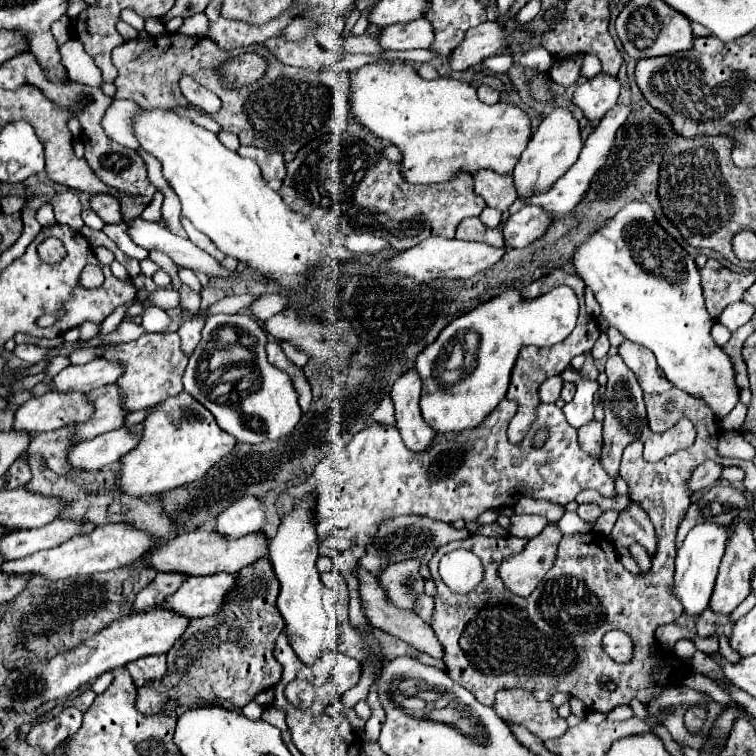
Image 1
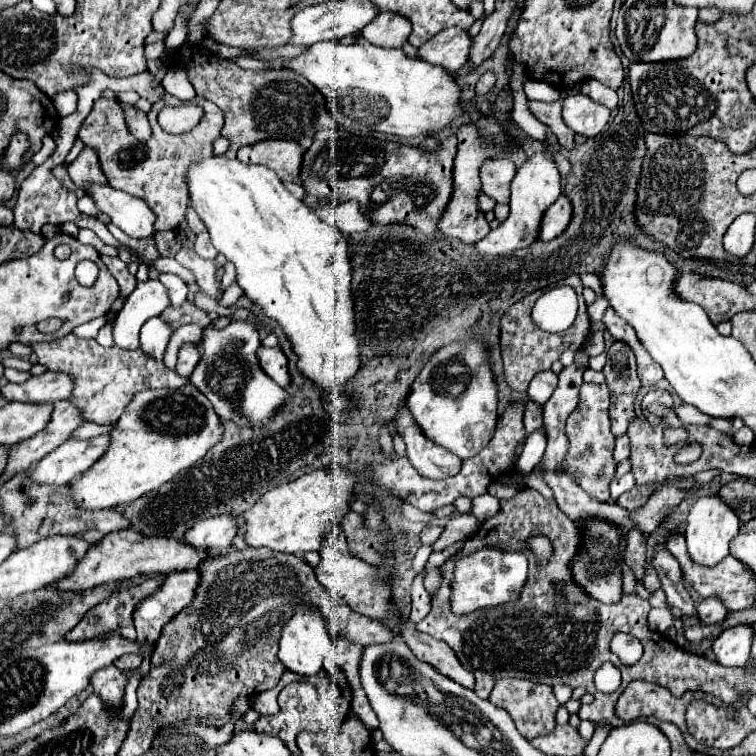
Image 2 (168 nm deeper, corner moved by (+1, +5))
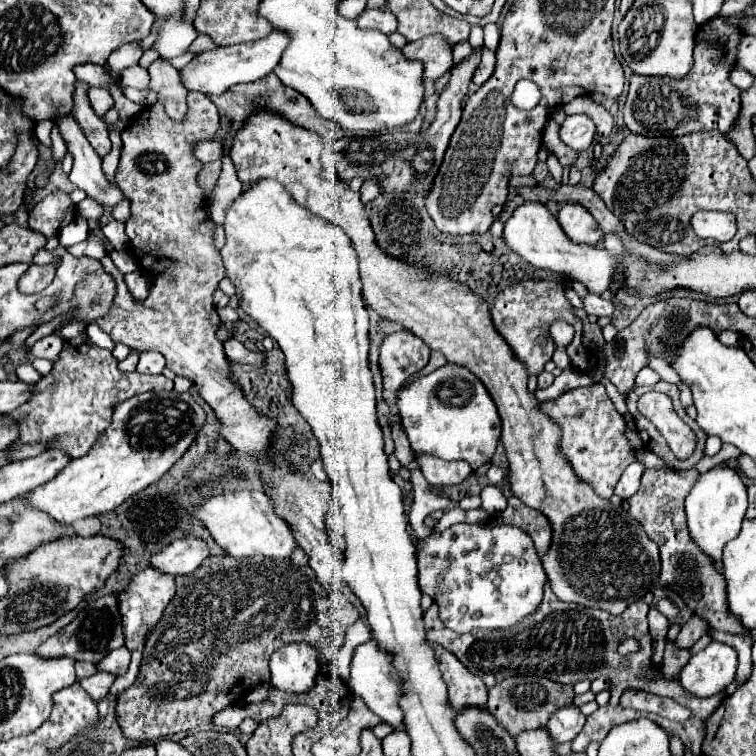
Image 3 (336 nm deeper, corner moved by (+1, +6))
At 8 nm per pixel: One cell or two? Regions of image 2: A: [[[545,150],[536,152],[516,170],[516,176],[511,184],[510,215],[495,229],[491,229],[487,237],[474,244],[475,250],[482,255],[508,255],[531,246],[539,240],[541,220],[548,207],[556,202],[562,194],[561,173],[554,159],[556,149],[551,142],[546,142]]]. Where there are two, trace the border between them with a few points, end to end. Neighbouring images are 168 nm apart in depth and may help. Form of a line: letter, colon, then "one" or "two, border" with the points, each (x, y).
A: one

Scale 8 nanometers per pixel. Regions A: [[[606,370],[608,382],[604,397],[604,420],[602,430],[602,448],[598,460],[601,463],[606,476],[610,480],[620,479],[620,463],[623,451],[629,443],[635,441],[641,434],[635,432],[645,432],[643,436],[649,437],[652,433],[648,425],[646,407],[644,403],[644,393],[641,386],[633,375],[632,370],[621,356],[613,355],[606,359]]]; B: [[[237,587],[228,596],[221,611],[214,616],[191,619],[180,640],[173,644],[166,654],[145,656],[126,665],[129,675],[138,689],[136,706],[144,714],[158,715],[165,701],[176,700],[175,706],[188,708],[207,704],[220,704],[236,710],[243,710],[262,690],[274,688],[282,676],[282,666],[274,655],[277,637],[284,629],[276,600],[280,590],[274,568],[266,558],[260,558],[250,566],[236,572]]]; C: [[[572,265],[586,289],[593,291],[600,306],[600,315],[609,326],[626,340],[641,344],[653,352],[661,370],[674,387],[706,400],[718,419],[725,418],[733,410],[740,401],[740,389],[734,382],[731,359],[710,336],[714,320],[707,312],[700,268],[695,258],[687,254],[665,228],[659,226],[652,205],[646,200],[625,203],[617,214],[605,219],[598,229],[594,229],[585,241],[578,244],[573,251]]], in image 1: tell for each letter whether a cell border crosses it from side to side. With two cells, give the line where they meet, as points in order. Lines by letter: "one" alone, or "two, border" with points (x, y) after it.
A: one
B: two, border (166, 654), (167, 671), (163, 677), (137, 688)
C: one

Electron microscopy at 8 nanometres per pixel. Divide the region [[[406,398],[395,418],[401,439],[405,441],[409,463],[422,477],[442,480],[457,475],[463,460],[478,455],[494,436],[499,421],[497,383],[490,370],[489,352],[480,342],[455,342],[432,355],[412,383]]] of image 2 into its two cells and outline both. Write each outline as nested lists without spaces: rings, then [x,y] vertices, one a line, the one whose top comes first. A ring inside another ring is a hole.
[[[455,342],[432,355],[412,383],[406,398],[404,405],[417,428],[420,428],[421,435],[462,460],[478,455],[494,436],[499,421],[496,412],[499,401],[497,383],[490,370],[489,352],[480,342]]]
[[[405,405],[398,409],[395,418],[401,439],[405,441],[409,463],[422,477],[442,480],[461,471],[463,460],[424,438]]]

